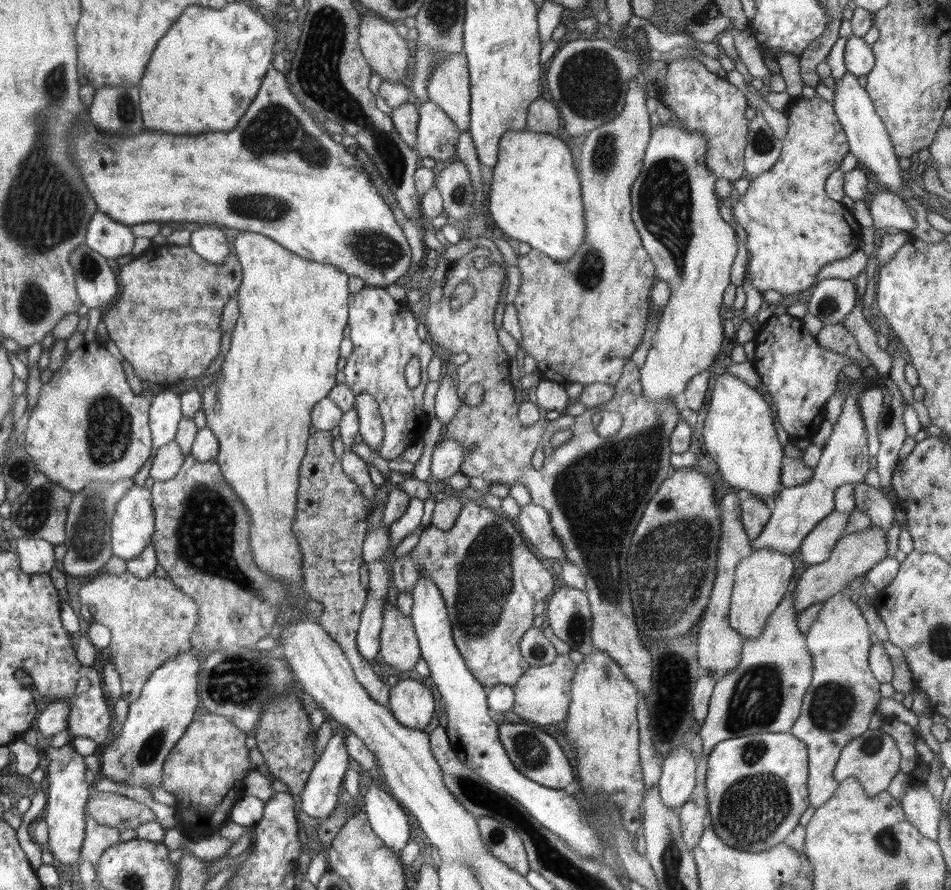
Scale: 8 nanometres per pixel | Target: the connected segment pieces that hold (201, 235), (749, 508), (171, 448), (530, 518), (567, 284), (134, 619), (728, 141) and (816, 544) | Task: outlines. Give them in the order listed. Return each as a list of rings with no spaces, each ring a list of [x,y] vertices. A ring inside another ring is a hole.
[[[204,224],[200,228],[190,232],[189,246],[192,250],[216,266],[222,266],[226,257],[230,254],[230,246],[222,228]]]
[[[750,495],[741,501],[740,508],[744,531],[746,531],[748,539],[754,541],[760,536],[771,518],[772,505],[766,500],[760,500],[757,496]]]
[[[175,440],[167,442],[164,446],[160,446],[150,459],[149,476],[155,481],[170,480],[180,470],[184,459],[179,444]]]
[[[533,502],[522,506],[518,516],[521,535],[526,542],[534,545],[544,558],[554,559],[561,564],[566,563],[566,554],[562,550],[562,541],[556,538],[549,522],[549,514]]]
[[[630,79],[620,115],[614,121],[591,130],[582,146],[580,172],[577,174],[586,225],[583,243],[567,261],[558,262],[536,249],[531,249],[527,255],[518,255],[516,260],[522,273],[522,285],[512,304],[516,307],[522,329],[523,346],[520,348],[534,357],[544,379],[565,386],[575,382],[584,386],[592,383],[614,386],[621,379],[624,365],[641,344],[648,313],[652,309],[650,293],[657,276],[631,217],[631,189],[642,170],[644,153],[654,127],[649,120],[646,90],[635,79]]]
[[[105,570],[96,574],[96,577],[86,586],[80,588],[80,601],[83,604],[94,605],[96,612],[92,617],[92,622],[98,622],[108,626],[112,633],[112,639],[108,648],[110,648],[110,657],[116,672],[121,680],[121,698],[126,702],[134,702],[140,696],[142,687],[148,680],[154,670],[160,669],[168,659],[180,654],[194,652],[190,637],[194,632],[194,627],[198,622],[198,605],[194,599],[182,593],[180,589],[168,578],[159,578],[154,572],[146,578],[138,578],[127,570],[120,576],[107,573]]]
[[[678,58],[668,64],[664,84],[659,86],[658,92],[660,101],[670,107],[683,127],[706,138],[705,163],[716,179],[732,182],[747,176],[744,157],[750,124],[745,116],[748,104],[736,86],[712,74],[697,59]]]
[[[832,511],[808,533],[800,545],[800,558],[809,565],[825,562],[831,556],[836,543],[843,536],[848,513]]]

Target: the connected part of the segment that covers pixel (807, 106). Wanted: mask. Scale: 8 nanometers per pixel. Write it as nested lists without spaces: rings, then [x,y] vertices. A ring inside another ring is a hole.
[[[820,96],[813,98],[798,97],[797,99],[793,98],[792,102],[783,109],[783,112],[788,116],[788,130],[787,135],[782,140],[783,147],[778,160],[768,172],[760,174],[758,177],[751,178],[748,191],[741,195],[741,198],[734,206],[731,206],[731,209],[735,216],[735,224],[740,224],[747,234],[746,248],[749,257],[748,274],[750,274],[752,286],[762,292],[765,290],[776,290],[776,292],[780,292],[782,295],[787,295],[800,293],[809,288],[812,284],[815,284],[818,271],[829,262],[848,258],[853,252],[858,251],[860,249],[858,244],[860,244],[860,240],[862,239],[862,226],[860,226],[854,218],[851,209],[848,209],[841,202],[828,198],[828,195],[826,195],[825,192],[826,180],[835,172],[835,170],[839,169],[840,164],[842,164],[842,159],[850,152],[847,136],[845,135],[840,122],[837,120],[835,111],[833,110],[833,104],[823,100]]]

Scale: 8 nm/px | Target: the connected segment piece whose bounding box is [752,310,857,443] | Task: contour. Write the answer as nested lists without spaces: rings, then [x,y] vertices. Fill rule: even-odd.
[[[784,310],[768,317],[767,322],[758,328],[754,339],[757,347],[752,364],[777,406],[782,428],[796,442],[810,438],[825,420],[826,403],[836,392],[842,367],[857,362],[822,348],[802,320]]]

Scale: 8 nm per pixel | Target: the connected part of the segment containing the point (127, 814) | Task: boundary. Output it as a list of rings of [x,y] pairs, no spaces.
[[[93,789],[89,796],[86,804],[88,816],[98,824],[111,826],[120,833],[129,828],[135,829],[139,824],[156,821],[156,815],[148,806],[126,795]]]

